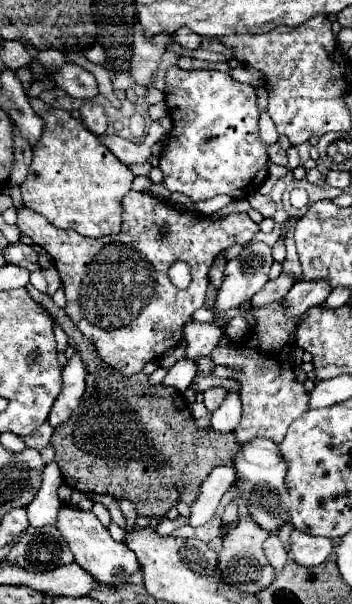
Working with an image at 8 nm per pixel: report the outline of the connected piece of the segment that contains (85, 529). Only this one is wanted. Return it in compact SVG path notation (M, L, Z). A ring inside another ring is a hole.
M60 507L56 527L60 529L60 533L64 533L64 539L68 541L68 547L72 549L76 563L84 571L88 571L98 583L120 587L130 583L130 577L140 571L140 563L132 549L128 549L124 541L114 541L108 529L96 519L94 513L86 513L74 507Z

